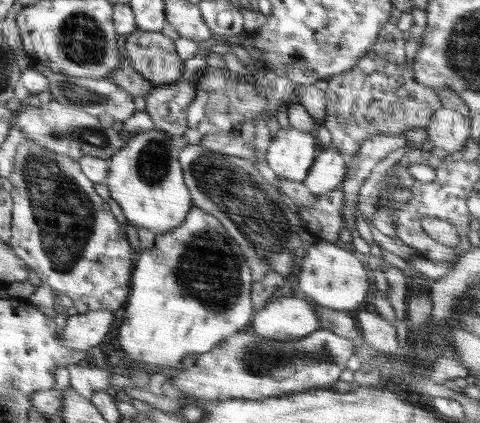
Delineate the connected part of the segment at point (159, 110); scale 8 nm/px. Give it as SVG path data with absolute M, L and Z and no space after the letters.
M201 70L195 72L193 79L181 78L173 84L156 86L145 97L145 112L151 116L155 129L162 130L172 139L179 140L188 129L187 109L195 99L195 81Z

